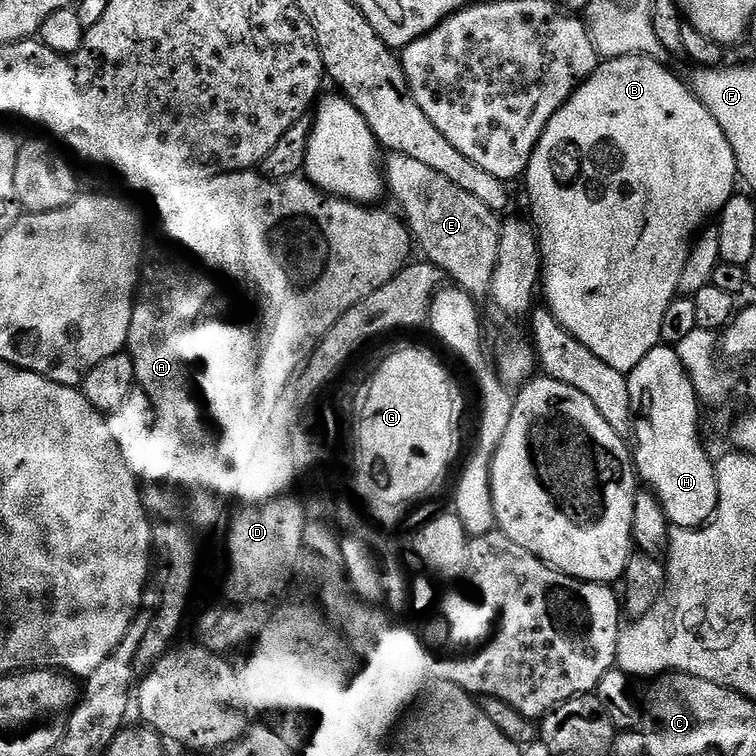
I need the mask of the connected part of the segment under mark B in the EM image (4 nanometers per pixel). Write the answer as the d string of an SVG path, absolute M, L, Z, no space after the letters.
M623 56L617 60L604 60L597 67L589 80L584 81L554 114L552 121L540 139L531 162L528 164L526 181L528 180L528 200L532 203L534 227L538 233L540 255L542 257L542 296L545 296L547 307L553 316L568 333L586 350L598 354L606 366L614 366L614 370L631 374L639 364L661 343L662 318L666 318L666 310L672 300L677 299L680 286L680 275L688 261L698 233L705 227L708 219L719 217L728 199L737 191L738 169L736 155L714 114L706 110L704 103L696 97L691 87L684 84L668 68L660 65L659 59L651 56Z

